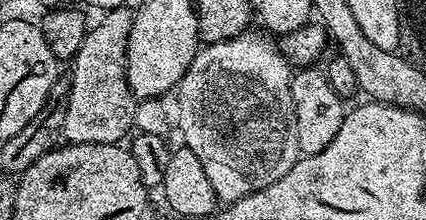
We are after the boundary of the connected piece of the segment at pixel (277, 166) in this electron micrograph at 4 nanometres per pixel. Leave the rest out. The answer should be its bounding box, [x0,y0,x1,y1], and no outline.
[176,31,301,203]

